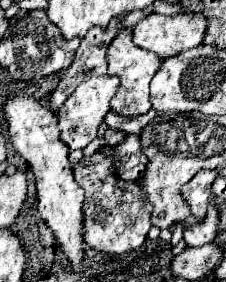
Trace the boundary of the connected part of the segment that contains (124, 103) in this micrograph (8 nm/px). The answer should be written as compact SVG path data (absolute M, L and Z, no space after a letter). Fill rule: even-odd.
M120 29L118 35L108 45L108 73L120 77L120 87L112 97L112 111L120 115L140 115L150 109L150 79L160 67L156 53L140 49L132 43L132 29Z

